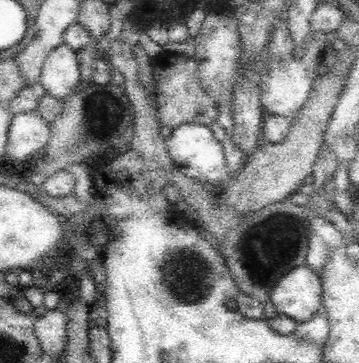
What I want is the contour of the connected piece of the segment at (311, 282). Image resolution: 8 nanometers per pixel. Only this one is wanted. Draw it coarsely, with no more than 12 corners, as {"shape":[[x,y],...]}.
{"shape":[[306,264],[283,275],[270,300],[308,321],[323,307],[321,277]]}

